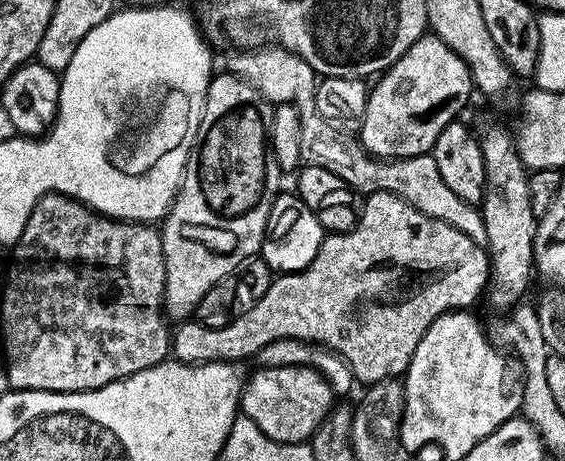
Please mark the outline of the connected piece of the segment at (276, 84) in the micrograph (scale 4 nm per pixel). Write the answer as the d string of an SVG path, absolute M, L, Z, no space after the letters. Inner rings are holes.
M280 46L272 47L261 48L258 52L242 51L242 56L237 56L230 62L228 71L259 90L261 97L270 104L293 104L297 108L301 115L301 159L306 165L331 170L331 174L343 178L343 182L347 182L347 186L351 186L354 192L366 197L380 192L398 196L403 202L415 206L419 214L427 214L427 218L435 218L439 222L447 222L447 226L455 226L455 230L467 234L471 242L488 249L487 226L480 207L468 204L447 186L447 182L439 174L438 163L431 154L406 160L371 158L360 139L353 137L352 140L351 137L336 132L334 125L320 116L316 108L319 87L316 70L296 52Z

